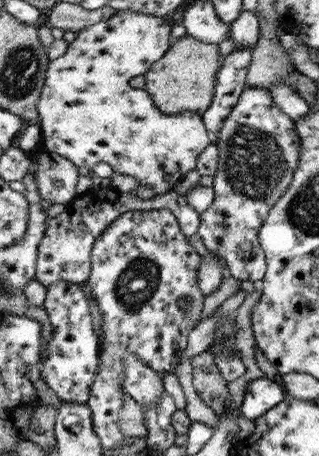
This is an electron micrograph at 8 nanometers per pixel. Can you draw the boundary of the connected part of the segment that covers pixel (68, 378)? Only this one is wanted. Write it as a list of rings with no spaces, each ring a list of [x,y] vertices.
[[[58,282],[47,289],[44,308],[49,315],[52,330],[50,342],[48,346],[44,346],[44,362],[38,365],[41,379],[56,392],[61,401],[85,404],[86,400],[90,399],[94,376],[99,372],[99,336],[88,310],[88,297],[78,284]]]

